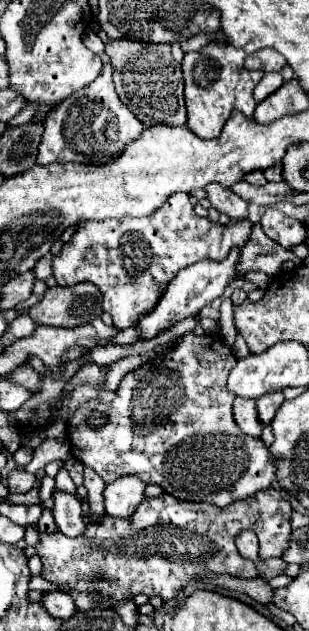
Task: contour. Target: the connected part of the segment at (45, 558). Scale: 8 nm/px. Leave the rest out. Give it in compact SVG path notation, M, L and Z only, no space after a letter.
M268 487L266 491L256 493L258 499L250 505L242 505L242 501L232 503L230 507L214 507L210 503L188 503L180 501L174 495L160 495L152 499L144 499L142 505L132 513L132 517L116 519L108 517L108 513L92 515L90 511L84 513L86 517L86 531L80 537L66 537L62 531L40 531L38 525L32 525L40 533L40 541L36 543L36 553L42 561L42 577L50 581L56 587L62 587L70 593L70 597L76 601L76 607L80 609L92 609L98 607L100 599L110 599L112 605L124 599L134 599L138 593L144 593L148 597L160 595L164 603L174 601L188 585L196 583L200 573L228 573L234 577L252 579L258 575L258 569L252 561L242 561L234 539L240 535L242 529L252 529L258 535L260 549L258 557L262 561L270 557L282 557L288 549L288 541L292 535L290 527L290 515L292 507L286 499L280 499L276 489Z

